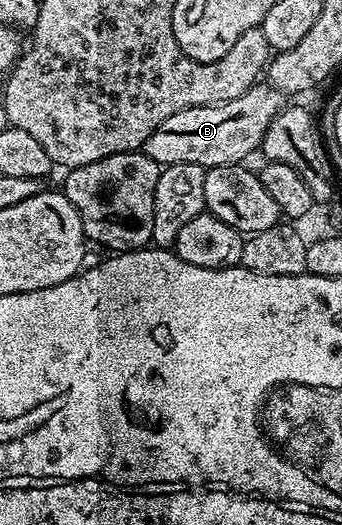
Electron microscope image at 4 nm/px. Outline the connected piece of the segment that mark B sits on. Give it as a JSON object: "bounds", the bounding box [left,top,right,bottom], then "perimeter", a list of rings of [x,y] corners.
{"bounds":[143,83,283,169],"perimeter":[[[268,83],[253,85],[239,99],[224,101],[218,105],[204,105],[203,107],[187,107],[183,111],[175,111],[171,119],[163,119],[155,131],[145,140],[143,151],[155,164],[162,167],[175,163],[199,163],[206,169],[214,169],[220,165],[240,165],[254,152],[260,150],[261,141],[269,124],[277,118],[283,108],[283,94],[280,89],[274,89]]]}

